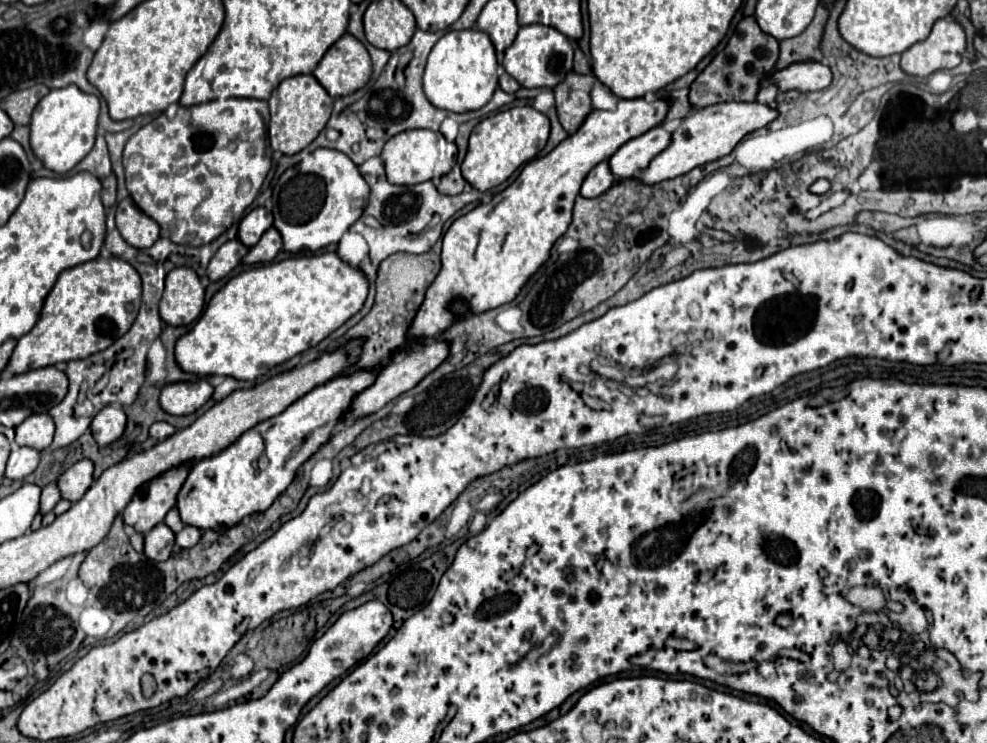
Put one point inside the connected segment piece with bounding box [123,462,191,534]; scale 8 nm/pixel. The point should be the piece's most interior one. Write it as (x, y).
(153, 500)

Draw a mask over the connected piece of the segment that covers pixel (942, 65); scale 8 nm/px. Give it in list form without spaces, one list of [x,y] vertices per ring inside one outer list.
[[[953,18],[935,22],[931,34],[901,54],[901,68],[913,76],[929,76],[937,70],[955,68],[967,48],[963,26]]]

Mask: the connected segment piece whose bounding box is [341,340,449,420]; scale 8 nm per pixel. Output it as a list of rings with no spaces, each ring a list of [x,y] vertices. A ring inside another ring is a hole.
[[[427,340],[427,344],[417,344],[413,348],[409,348],[407,352],[395,356],[385,368],[381,368],[381,372],[377,374],[375,382],[365,388],[363,392],[359,392],[353,402],[351,402],[351,408],[341,416],[341,420],[347,420],[347,418],[365,418],[365,416],[371,416],[375,412],[379,412],[387,402],[391,402],[393,398],[401,396],[403,392],[411,390],[413,386],[417,386],[429,372],[433,372],[449,354],[449,344],[443,342],[443,340]]]

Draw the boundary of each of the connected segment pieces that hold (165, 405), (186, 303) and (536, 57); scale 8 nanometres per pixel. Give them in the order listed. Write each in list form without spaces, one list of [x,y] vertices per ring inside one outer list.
[[[201,378],[197,382],[175,382],[161,388],[161,408],[169,414],[183,416],[199,410],[213,394],[213,386]]]
[[[173,268],[165,278],[165,292],[159,304],[161,318],[171,326],[185,326],[199,318],[205,304],[205,290],[193,268]]]
[[[529,24],[519,28],[515,42],[505,50],[502,66],[523,88],[555,88],[573,68],[573,50],[559,30],[543,24]]]

